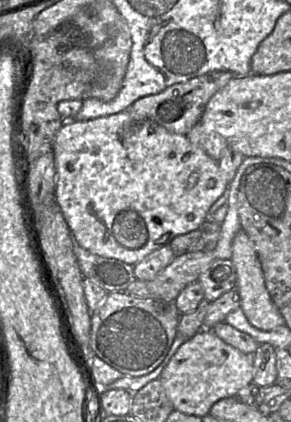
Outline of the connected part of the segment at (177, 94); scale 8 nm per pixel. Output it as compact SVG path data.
M216 71L192 78L183 83L176 83L158 94L145 96L127 108L132 116L149 119L163 126L168 131L186 135L200 121L210 98L222 89L234 74L228 71Z

